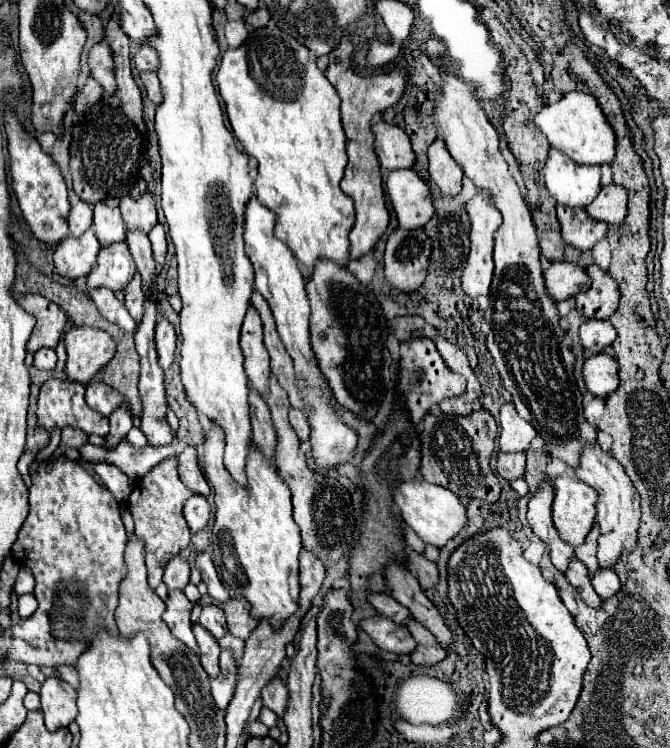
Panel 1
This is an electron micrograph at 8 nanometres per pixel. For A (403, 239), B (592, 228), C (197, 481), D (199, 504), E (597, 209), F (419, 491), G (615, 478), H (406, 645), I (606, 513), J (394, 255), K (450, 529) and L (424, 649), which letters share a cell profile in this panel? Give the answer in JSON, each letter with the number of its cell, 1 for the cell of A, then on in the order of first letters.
{"A":1,"B":2,"C":3,"D":4,"E":5,"F":6,"G":7,"H":8,"I":7,"J":1,"K":6,"L":9}

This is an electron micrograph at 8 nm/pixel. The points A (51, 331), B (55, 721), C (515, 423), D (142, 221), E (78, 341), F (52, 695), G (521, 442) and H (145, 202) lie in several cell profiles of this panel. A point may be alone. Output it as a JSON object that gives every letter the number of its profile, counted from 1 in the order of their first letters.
{"A":1,"B":2,"C":3,"D":4,"E":5,"F":2,"G":3,"H":4}

